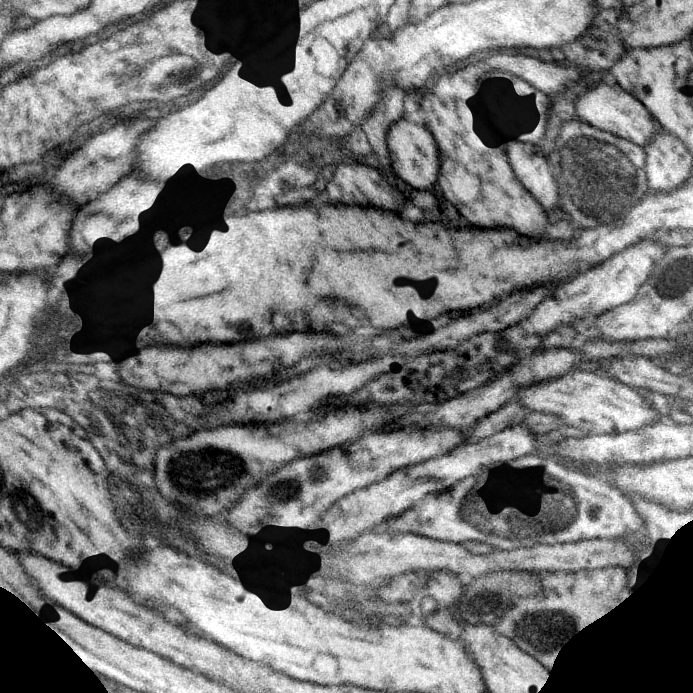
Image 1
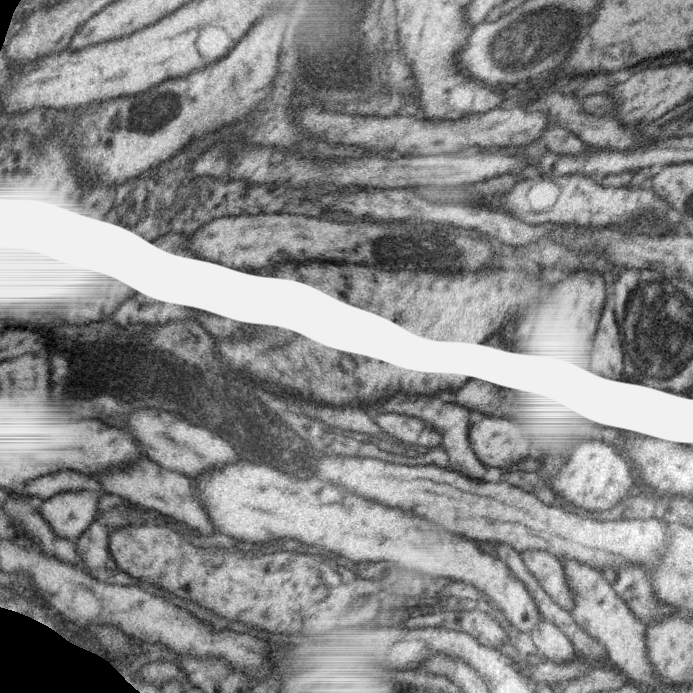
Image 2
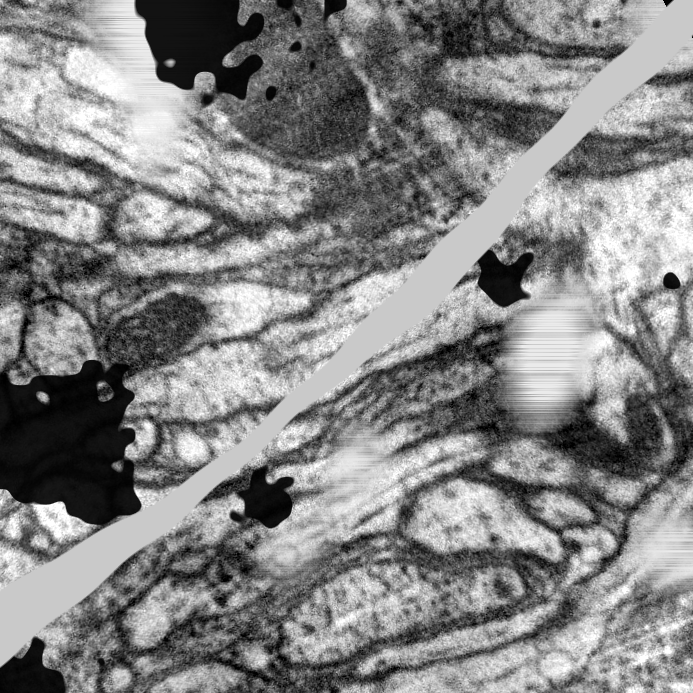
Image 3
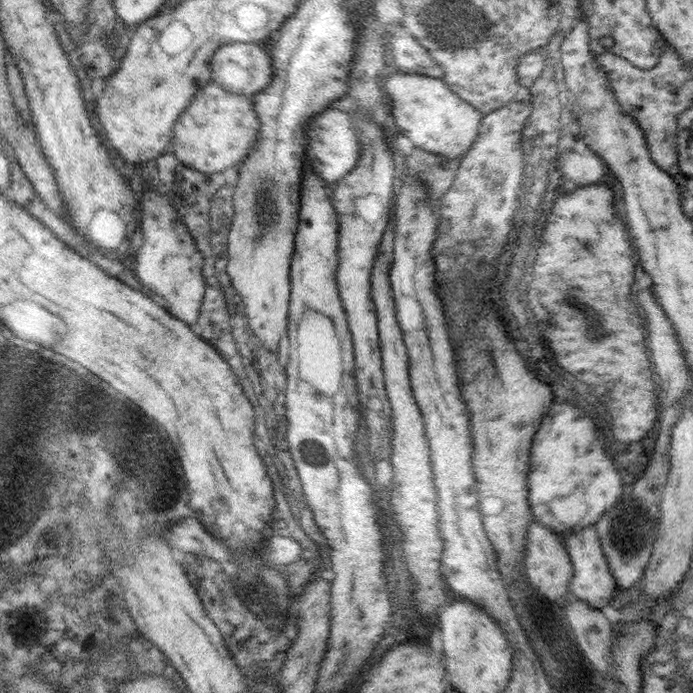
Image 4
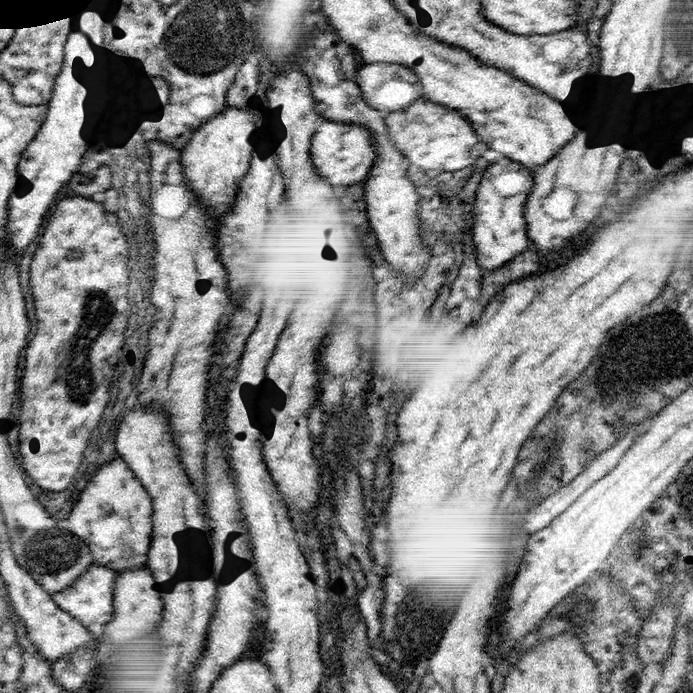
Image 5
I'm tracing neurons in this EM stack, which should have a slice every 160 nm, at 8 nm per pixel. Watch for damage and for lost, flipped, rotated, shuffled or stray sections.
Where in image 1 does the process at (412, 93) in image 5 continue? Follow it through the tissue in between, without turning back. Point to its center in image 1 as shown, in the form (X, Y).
(527, 159)

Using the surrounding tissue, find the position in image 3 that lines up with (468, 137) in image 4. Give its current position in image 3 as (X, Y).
(167, 580)

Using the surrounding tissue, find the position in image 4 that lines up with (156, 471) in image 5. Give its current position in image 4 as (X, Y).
(517, 458)

